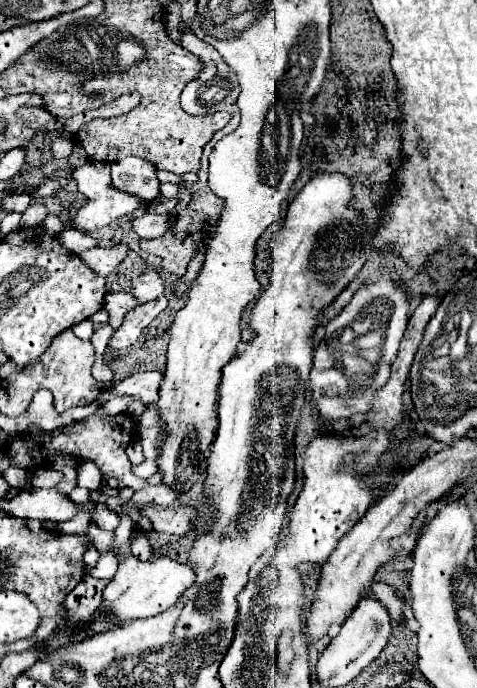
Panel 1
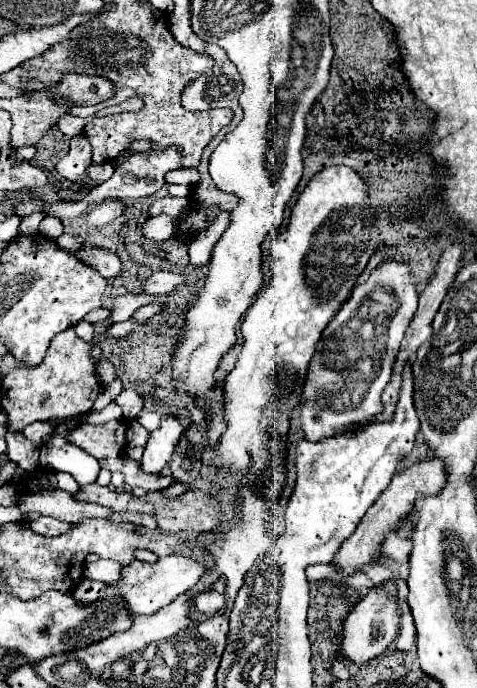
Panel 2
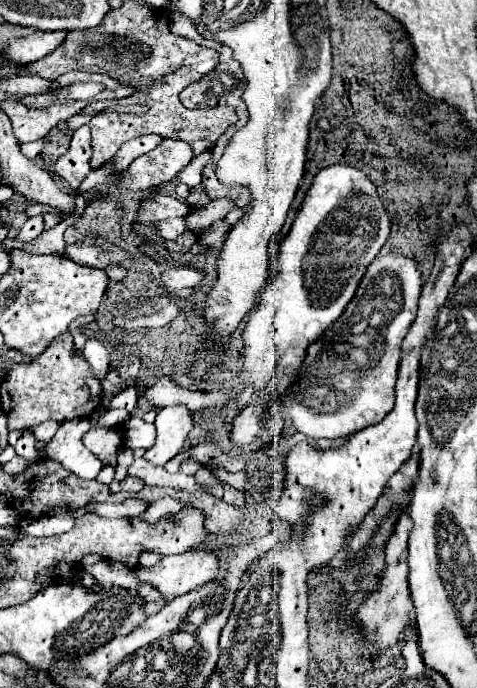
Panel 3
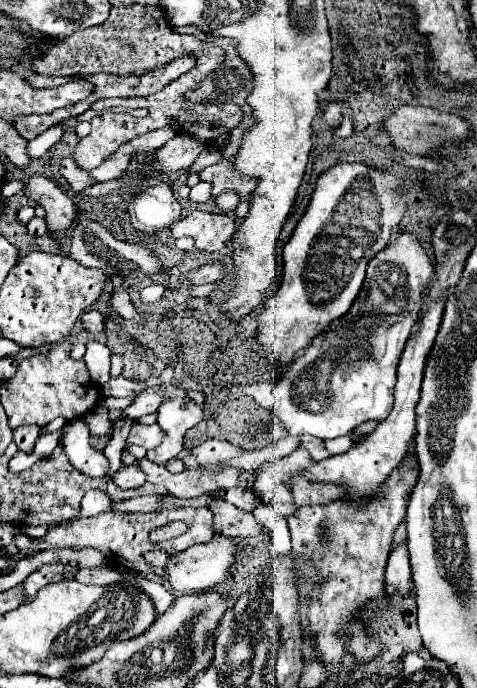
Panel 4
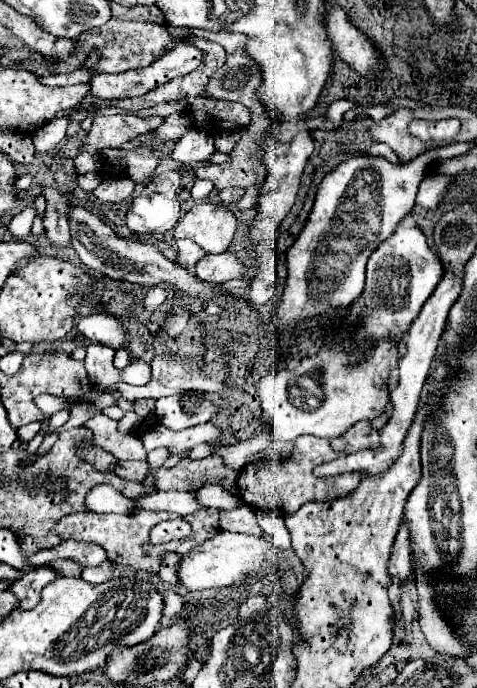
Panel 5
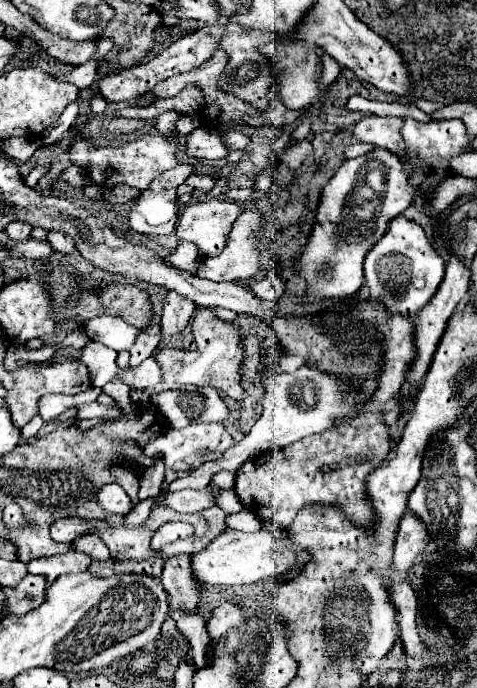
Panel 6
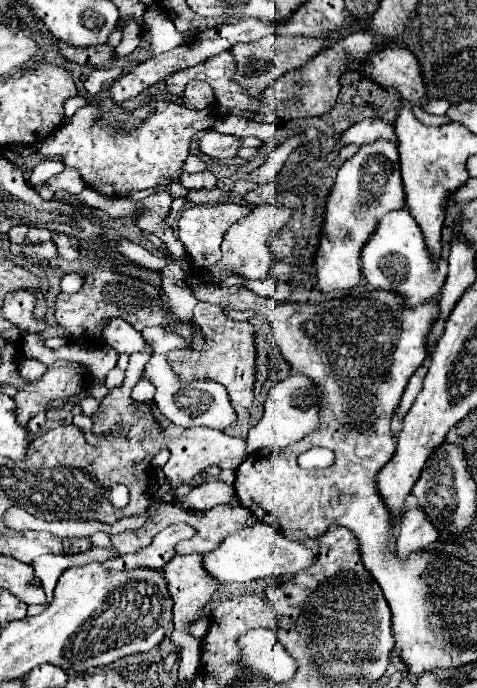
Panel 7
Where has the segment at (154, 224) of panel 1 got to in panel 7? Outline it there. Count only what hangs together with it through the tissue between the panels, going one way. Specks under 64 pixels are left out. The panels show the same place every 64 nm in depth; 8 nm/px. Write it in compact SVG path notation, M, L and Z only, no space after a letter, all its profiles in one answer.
M216 204L216 206L192 206L180 212L178 218L178 240L184 244L188 258L190 258L190 266L192 272L196 274L208 274L212 266L216 266L222 258L220 252L220 244L222 244L222 236L227 232L236 220L248 216L248 212L252 212L246 204Z

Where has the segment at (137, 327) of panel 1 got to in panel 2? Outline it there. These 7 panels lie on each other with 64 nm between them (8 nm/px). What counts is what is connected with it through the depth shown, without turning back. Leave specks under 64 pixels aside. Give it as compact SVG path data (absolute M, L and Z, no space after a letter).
M148 304L148 306L142 306L142 308L138 308L136 312L134 312L134 316L132 318L136 318L138 322L142 322L142 320L146 320L146 318L150 318L150 316L154 316L156 312L160 312L160 304Z

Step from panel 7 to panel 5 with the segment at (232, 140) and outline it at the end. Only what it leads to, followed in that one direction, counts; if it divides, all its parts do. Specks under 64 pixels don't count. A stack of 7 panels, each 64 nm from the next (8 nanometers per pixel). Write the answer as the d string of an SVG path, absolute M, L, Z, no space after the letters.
M190 130L186 132L174 146L172 158L176 162L204 162L208 158L212 158L216 154L216 146L214 146L214 134L212 132L204 132L204 130Z

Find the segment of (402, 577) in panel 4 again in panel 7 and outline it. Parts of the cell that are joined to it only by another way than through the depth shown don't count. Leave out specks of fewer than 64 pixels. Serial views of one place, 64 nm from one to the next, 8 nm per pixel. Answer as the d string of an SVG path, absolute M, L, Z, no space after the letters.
M410 508L402 514L400 530L398 530L398 552L408 554L412 550L422 550L428 544L436 542L440 536L438 526L428 520L426 512L422 508Z

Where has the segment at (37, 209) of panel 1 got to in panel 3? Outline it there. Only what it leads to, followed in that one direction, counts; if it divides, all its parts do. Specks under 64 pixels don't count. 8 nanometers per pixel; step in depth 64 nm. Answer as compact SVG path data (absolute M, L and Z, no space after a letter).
M32 216L26 220L26 224L20 228L20 234L18 234L18 240L20 242L30 242L34 240L36 236L40 236L44 230L44 220L42 216Z

